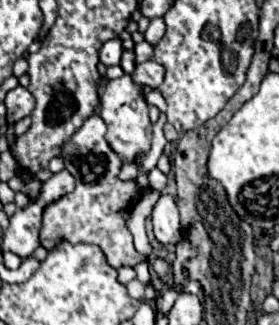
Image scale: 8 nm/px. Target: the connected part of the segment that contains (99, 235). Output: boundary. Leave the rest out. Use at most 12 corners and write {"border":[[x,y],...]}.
{"border":[[94,114],[60,148],[78,206],[44,210],[40,244],[98,244],[136,266],[134,182]]}

